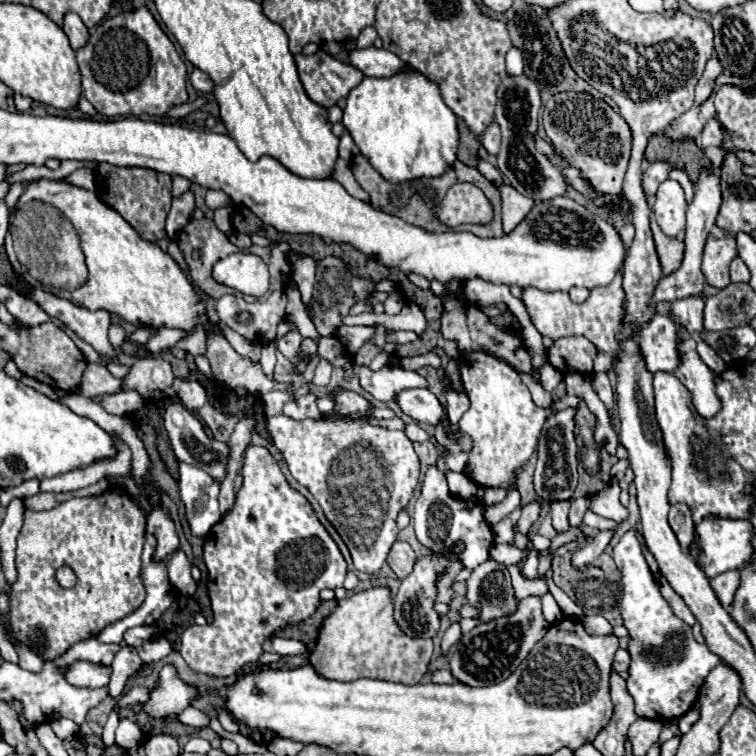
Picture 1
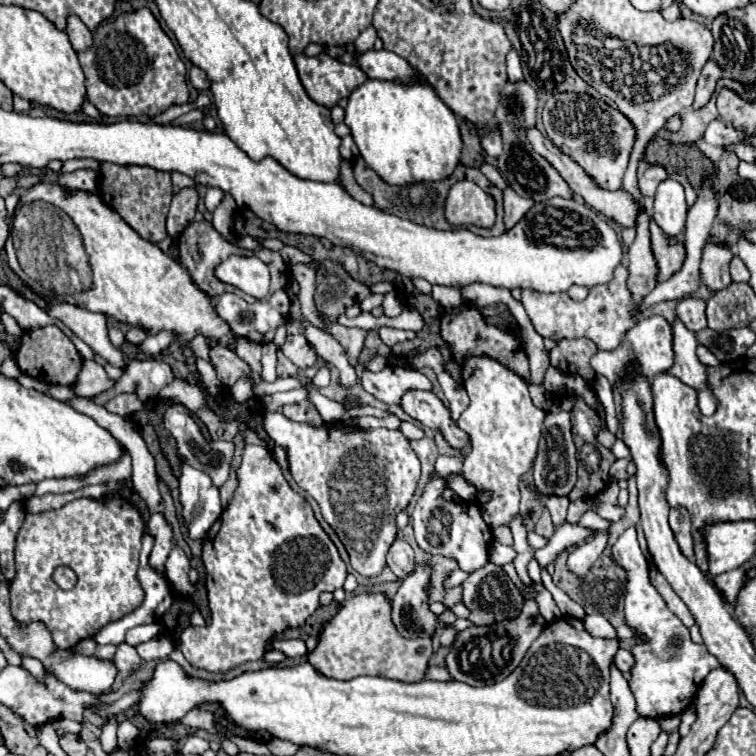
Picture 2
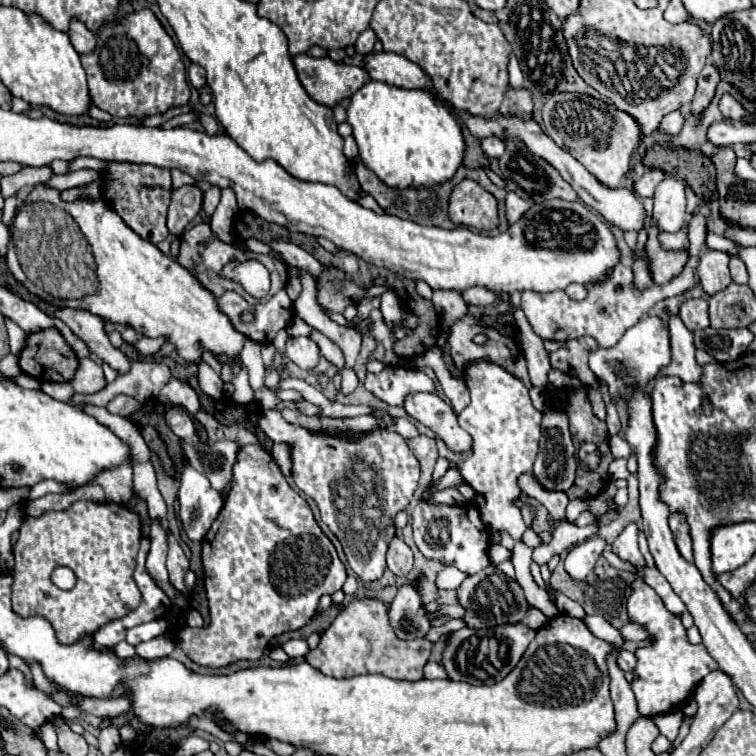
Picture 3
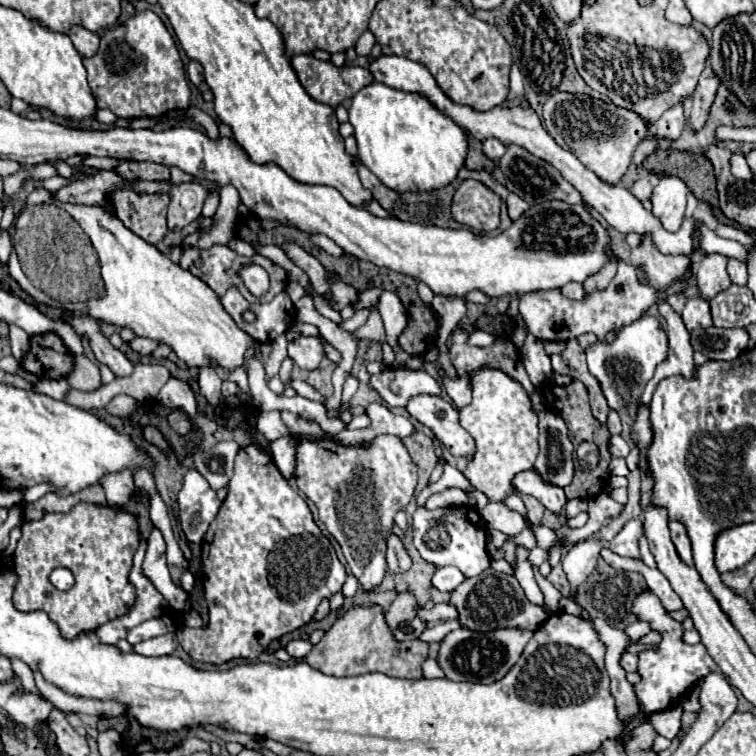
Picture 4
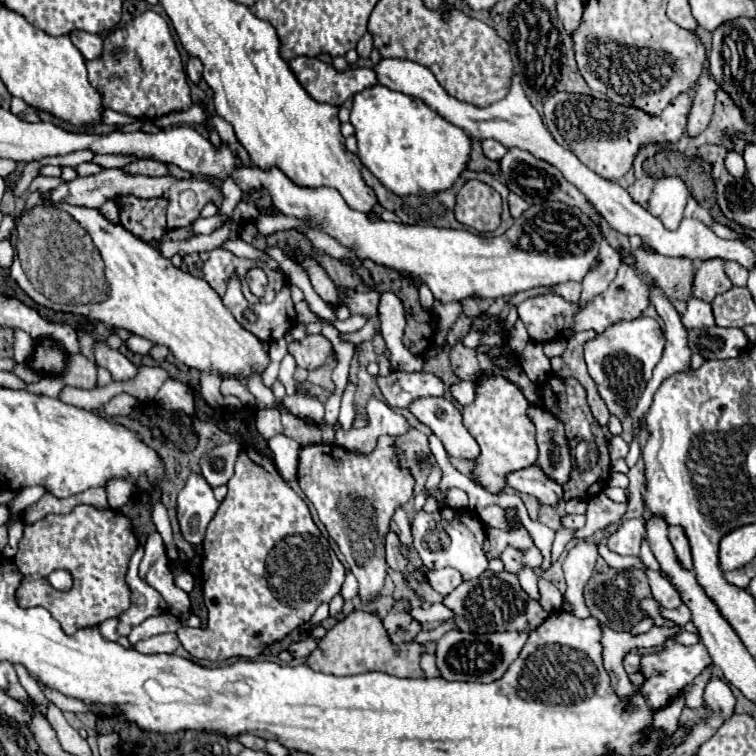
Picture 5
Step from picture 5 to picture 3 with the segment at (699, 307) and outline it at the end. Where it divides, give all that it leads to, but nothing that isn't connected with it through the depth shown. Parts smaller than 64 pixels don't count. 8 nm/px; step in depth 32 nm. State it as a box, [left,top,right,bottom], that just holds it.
[678,298,708,330]

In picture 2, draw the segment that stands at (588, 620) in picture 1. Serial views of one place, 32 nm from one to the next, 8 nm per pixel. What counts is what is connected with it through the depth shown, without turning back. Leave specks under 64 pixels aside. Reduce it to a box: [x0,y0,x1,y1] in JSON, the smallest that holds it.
[584,614,616,638]

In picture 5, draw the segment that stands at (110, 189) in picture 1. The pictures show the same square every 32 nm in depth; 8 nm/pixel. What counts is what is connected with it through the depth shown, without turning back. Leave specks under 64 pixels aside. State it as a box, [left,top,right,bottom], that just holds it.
[116,160,168,242]

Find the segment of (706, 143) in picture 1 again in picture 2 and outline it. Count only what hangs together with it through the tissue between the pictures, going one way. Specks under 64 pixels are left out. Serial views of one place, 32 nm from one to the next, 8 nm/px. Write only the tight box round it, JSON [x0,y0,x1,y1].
[702,120,744,146]

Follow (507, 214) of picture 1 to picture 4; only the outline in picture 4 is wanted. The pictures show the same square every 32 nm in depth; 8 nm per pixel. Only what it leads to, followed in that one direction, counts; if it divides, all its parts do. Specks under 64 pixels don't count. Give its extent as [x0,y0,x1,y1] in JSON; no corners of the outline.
[506,192,530,220]

